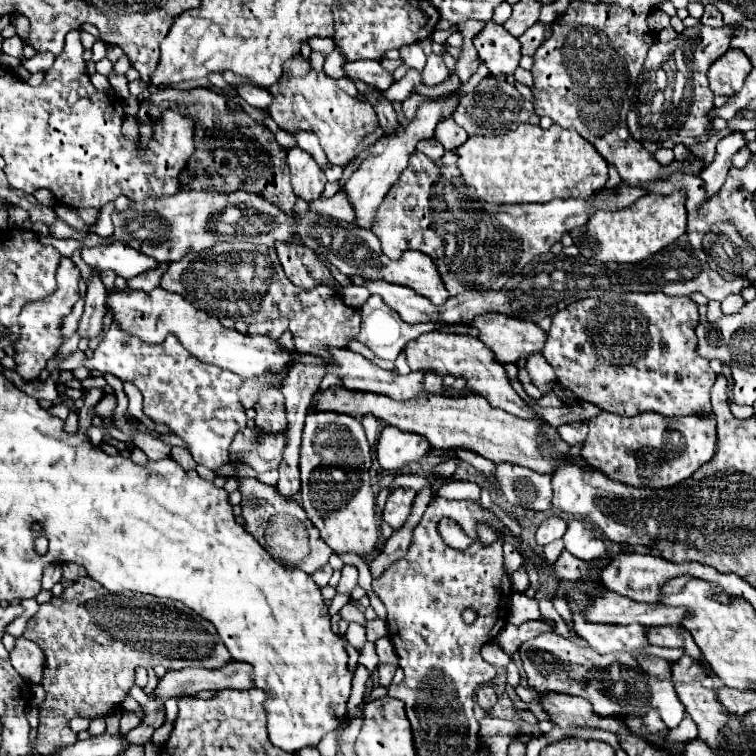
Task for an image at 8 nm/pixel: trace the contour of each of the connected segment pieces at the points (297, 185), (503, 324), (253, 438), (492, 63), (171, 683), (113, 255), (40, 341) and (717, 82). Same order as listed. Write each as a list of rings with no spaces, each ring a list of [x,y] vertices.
[[[294,147],[288,149],[288,165],[294,193],[304,201],[318,199],[326,185],[326,177],[314,163],[314,159],[300,147]]]
[[[478,315],[472,325],[478,327],[480,339],[504,365],[516,363],[518,359],[528,359],[530,353],[542,351],[546,343],[546,331],[536,323],[508,315]]]
[[[246,427],[234,437],[234,447],[230,447],[230,455],[232,459],[242,455],[242,461],[256,471],[272,471],[278,469],[278,465],[282,463],[284,447],[286,439],[282,435],[266,435]]]
[[[486,21],[484,29],[480,33],[474,35],[474,47],[480,55],[480,59],[488,65],[492,75],[512,75],[518,67],[520,61],[520,41],[516,37],[512,37],[508,31],[504,31],[502,25],[498,25],[496,21]]]
[[[232,661],[222,669],[180,669],[166,671],[158,677],[158,685],[152,691],[156,701],[182,699],[200,691],[222,691],[222,689],[252,689],[252,666],[243,661]]]
[[[114,241],[110,245],[98,245],[98,247],[82,247],[80,253],[82,253],[82,259],[92,269],[98,269],[98,271],[110,269],[124,279],[132,279],[142,271],[158,265],[154,259],[142,255],[140,251],[136,251],[134,247],[122,241]]]
[[[62,257],[60,259],[60,267],[56,271],[56,281],[58,281],[58,289],[54,291],[54,295],[50,295],[48,299],[42,301],[34,301],[28,303],[24,307],[24,311],[20,313],[20,339],[14,341],[14,349],[16,349],[16,373],[22,375],[26,381],[32,381],[40,375],[40,371],[46,367],[48,359],[56,355],[58,347],[62,345],[62,333],[60,333],[60,325],[62,325],[62,317],[68,315],[74,307],[74,303],[80,299],[80,291],[78,291],[78,281],[80,281],[80,269],[76,267],[76,263],[70,257]]]
[[[728,49],[708,69],[708,81],[714,95],[736,95],[752,69],[742,49]]]

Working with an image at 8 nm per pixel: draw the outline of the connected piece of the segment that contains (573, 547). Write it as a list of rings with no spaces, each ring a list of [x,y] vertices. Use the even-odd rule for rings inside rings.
[[[572,519],[568,523],[568,529],[564,533],[564,545],[566,551],[570,551],[574,557],[584,561],[592,561],[606,555],[606,545],[598,535],[596,527],[592,523],[578,519]]]

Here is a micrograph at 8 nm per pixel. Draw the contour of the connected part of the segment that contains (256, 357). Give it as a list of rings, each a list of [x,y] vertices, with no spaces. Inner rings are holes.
[[[124,289],[124,291],[108,291],[106,295],[106,311],[112,313],[112,323],[116,323],[120,327],[120,331],[124,331],[126,335],[134,335],[144,343],[156,345],[162,343],[166,339],[166,335],[174,333],[182,345],[192,353],[198,355],[198,359],[214,363],[222,369],[234,371],[236,375],[240,375],[242,379],[250,379],[250,377],[258,377],[258,379],[266,379],[266,371],[274,371],[276,375],[276,387],[282,381],[282,377],[286,375],[284,365],[290,363],[290,355],[278,345],[278,341],[266,337],[266,335],[242,335],[236,329],[226,329],[220,325],[220,321],[212,315],[208,315],[206,311],[198,311],[194,307],[190,307],[190,303],[186,303],[182,299],[182,295],[164,291],[164,289],[154,289],[150,293],[144,291],[134,291],[134,289]]]

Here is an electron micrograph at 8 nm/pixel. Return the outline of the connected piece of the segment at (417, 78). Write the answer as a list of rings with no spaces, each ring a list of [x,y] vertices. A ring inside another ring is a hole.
[[[408,69],[408,73],[400,79],[400,81],[396,81],[390,89],[386,89],[386,91],[380,91],[380,95],[384,97],[384,99],[388,99],[390,103],[394,103],[394,101],[404,101],[404,99],[408,99],[408,97],[412,97],[414,93],[416,93],[416,87],[418,85],[424,85],[422,83],[422,73],[420,71],[416,71],[416,69]]]

